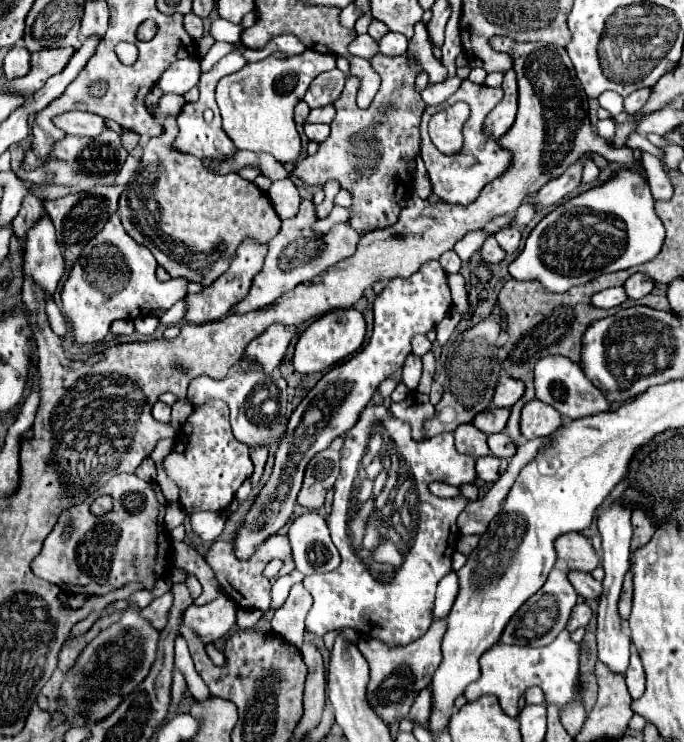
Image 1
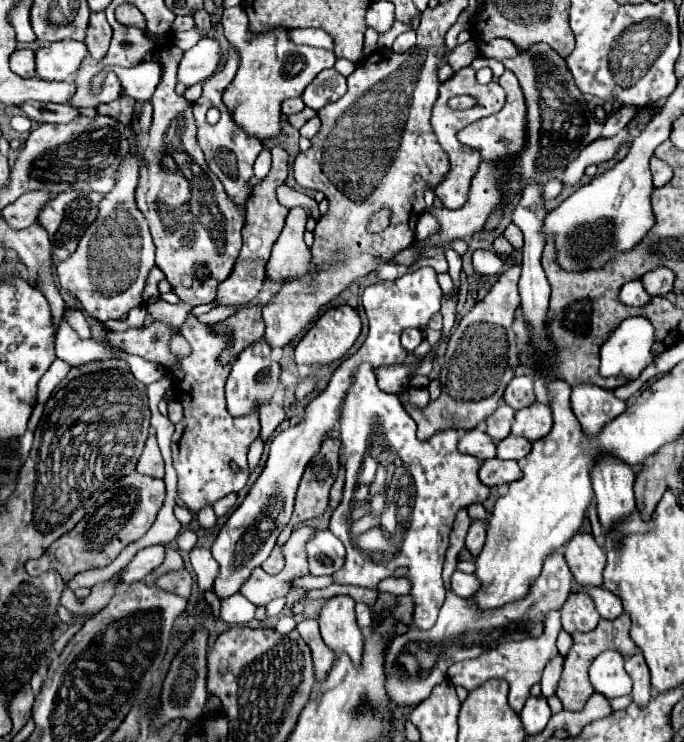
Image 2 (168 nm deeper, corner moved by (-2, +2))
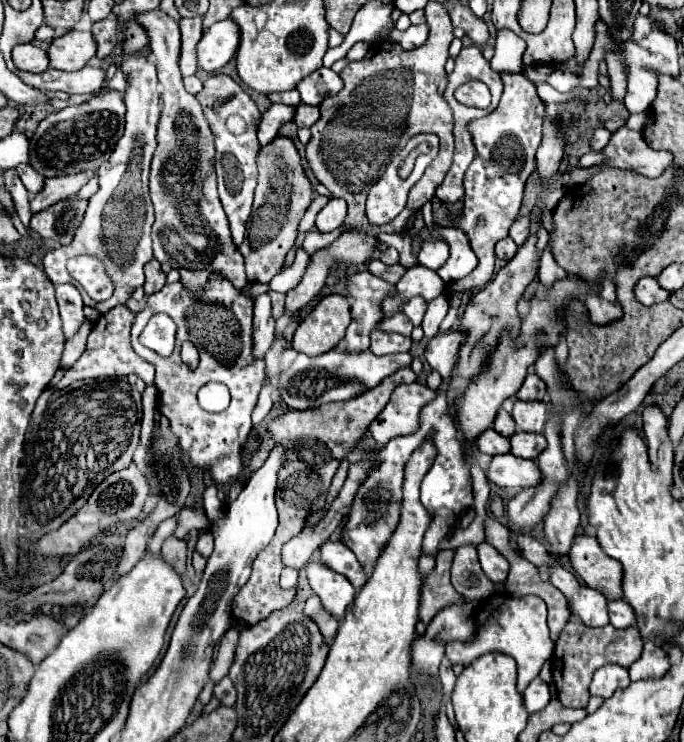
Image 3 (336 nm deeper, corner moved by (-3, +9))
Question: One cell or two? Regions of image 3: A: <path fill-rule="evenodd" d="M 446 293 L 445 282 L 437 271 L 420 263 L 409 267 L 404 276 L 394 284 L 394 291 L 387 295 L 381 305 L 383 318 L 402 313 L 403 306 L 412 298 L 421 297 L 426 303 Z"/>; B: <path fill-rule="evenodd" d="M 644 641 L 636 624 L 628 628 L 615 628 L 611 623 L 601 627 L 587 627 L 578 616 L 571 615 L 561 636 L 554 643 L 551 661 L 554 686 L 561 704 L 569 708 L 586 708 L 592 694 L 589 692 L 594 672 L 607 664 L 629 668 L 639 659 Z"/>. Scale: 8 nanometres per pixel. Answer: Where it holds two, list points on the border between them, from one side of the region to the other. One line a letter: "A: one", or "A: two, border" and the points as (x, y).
A: one
B: one

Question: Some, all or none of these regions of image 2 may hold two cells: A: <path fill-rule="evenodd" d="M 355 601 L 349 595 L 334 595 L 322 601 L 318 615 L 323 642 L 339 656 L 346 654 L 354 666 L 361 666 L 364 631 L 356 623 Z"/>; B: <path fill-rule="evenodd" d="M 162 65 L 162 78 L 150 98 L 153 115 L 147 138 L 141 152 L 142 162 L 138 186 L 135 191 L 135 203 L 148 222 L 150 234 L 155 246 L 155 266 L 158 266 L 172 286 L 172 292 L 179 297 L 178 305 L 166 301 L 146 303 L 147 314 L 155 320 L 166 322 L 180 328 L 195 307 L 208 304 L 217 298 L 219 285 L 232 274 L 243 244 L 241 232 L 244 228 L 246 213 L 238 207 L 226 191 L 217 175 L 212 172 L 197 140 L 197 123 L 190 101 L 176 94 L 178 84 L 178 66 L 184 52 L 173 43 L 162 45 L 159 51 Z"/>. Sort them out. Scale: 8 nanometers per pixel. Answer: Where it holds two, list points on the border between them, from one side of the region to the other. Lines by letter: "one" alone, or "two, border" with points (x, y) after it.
A: one
B: one

